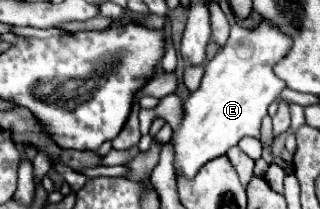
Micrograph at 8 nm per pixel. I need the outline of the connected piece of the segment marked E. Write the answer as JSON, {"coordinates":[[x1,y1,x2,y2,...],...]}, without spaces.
{"coordinates":[[264,18,252,30,242,28,240,24,232,24,230,38,224,44,224,48,216,54,216,58,208,62,200,88,196,92,192,92,190,98,184,102,184,120,172,136,174,150,176,150,176,158,174,158,176,172,182,172,186,178,192,178,200,170,200,166,204,166,208,160,212,160,216,156,226,154,228,148,232,148,240,142,240,138,244,138,244,136,258,138,260,122,268,114,268,106,272,102,276,102,278,96,282,94,282,90,286,88,284,80,280,80,274,74,274,64,280,62,290,52,290,48,292,48,292,38,286,32,282,32,282,28,278,24,272,24,272,20]]}

